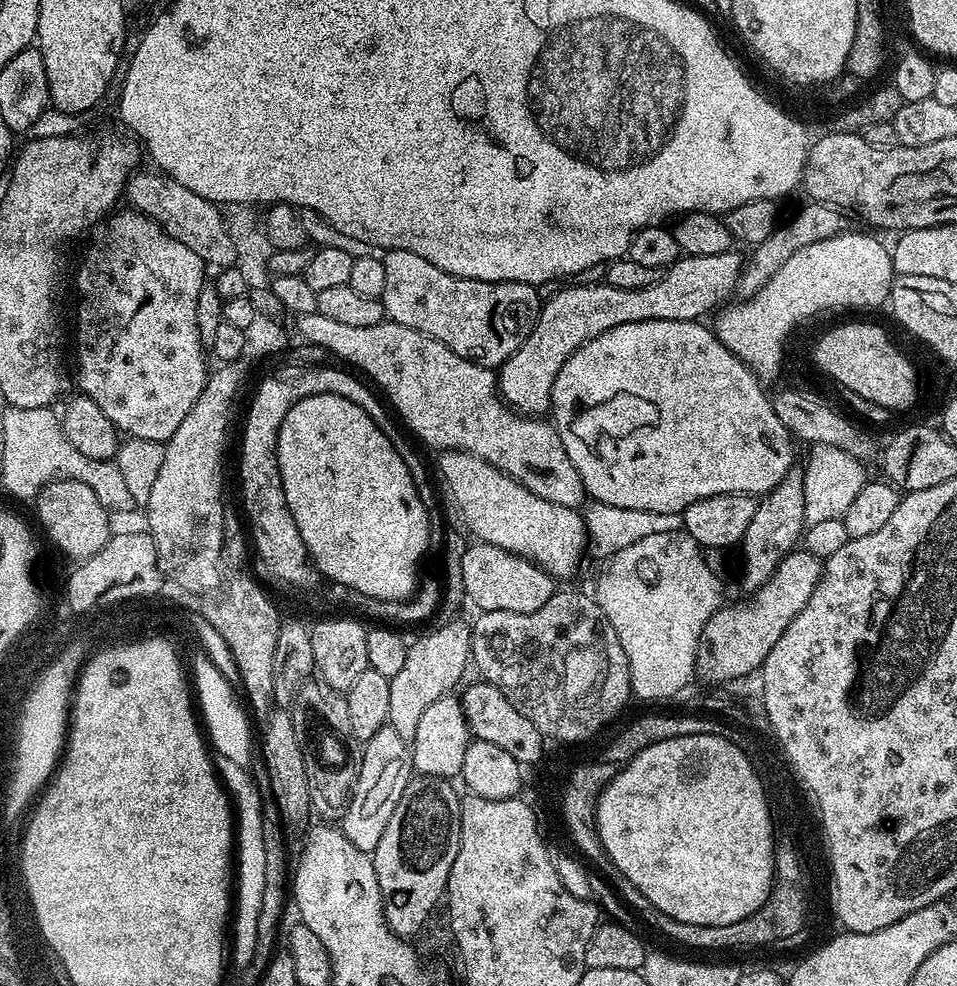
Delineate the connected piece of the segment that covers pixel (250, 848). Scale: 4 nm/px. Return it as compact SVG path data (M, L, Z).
M220 752L213 753L213 764L217 775L220 777L234 807L234 818L236 821L236 901L234 904L234 917L232 920L232 931L234 938L230 940L230 960L237 965L237 969L243 970L251 964L257 948L258 918L262 910L262 899L266 884L266 846L264 846L263 826L263 802L259 788L253 778L251 771L233 760L222 755Z

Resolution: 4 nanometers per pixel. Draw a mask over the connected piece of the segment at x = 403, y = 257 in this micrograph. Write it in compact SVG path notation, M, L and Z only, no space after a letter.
M393 248L382 261L384 267L384 315L393 324L410 326L450 346L454 354L483 368L499 369L526 342L540 316L542 296L531 284L467 280L438 270L426 258Z

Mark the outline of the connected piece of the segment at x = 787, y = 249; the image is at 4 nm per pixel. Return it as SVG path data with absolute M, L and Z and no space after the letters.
M815 202L805 203L805 208L797 216L792 216L788 221L781 223L762 243L747 253L744 269L740 272L738 292L741 297L753 296L778 270L782 270L782 262L786 262L793 254L798 254L806 246L814 246L814 242L824 242L826 238L834 238L840 232L848 232L849 217L841 213L838 208L831 208L829 204L818 204Z

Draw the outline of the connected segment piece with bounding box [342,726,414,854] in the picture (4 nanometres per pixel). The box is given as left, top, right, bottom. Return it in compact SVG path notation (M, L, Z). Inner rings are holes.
M385 726L363 745L358 782L342 817L344 836L350 838L358 850L375 853L382 839L382 830L386 830L386 822L390 822L390 814L394 814L394 806L398 806L398 798L402 798L413 776L410 744L400 737L398 730Z

